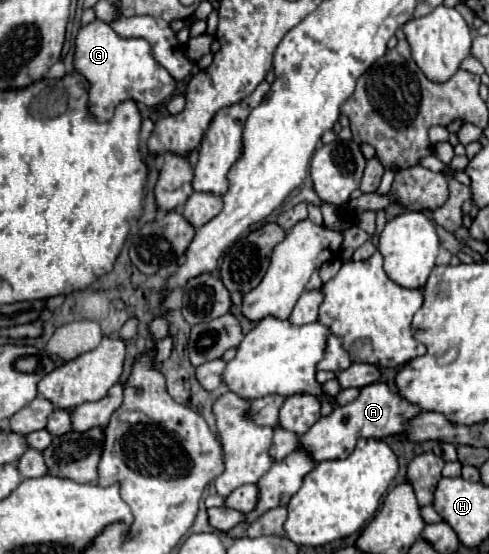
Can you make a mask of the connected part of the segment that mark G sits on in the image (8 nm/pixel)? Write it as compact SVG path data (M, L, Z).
M94 20L80 28L76 36L74 70L80 72L90 84L88 112L96 122L108 122L114 116L114 108L124 100L134 100L148 108L162 104L176 90L176 80L152 58L150 44L142 38L120 38L110 24Z

